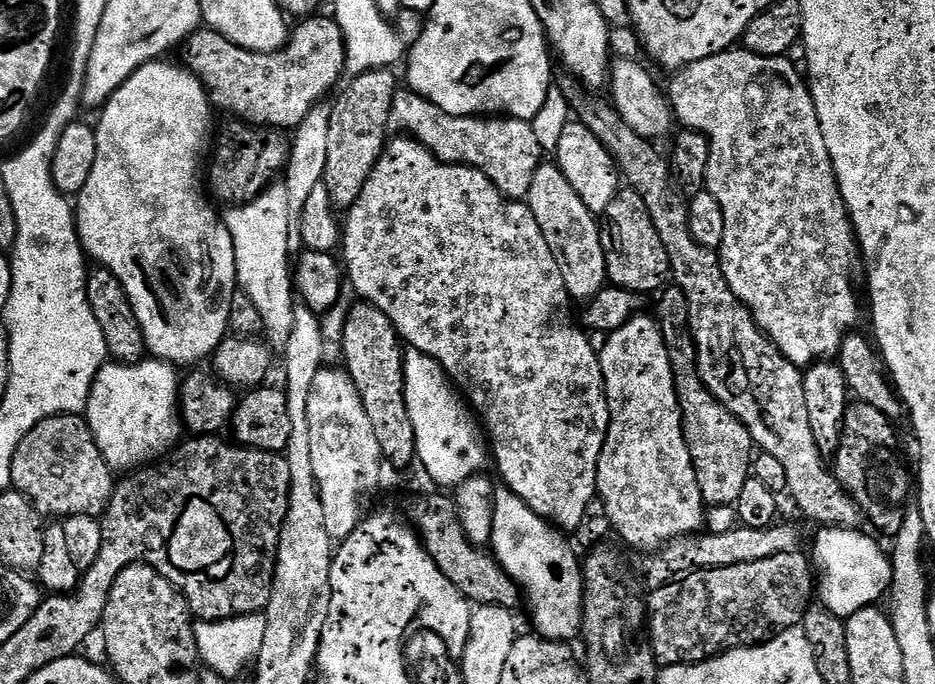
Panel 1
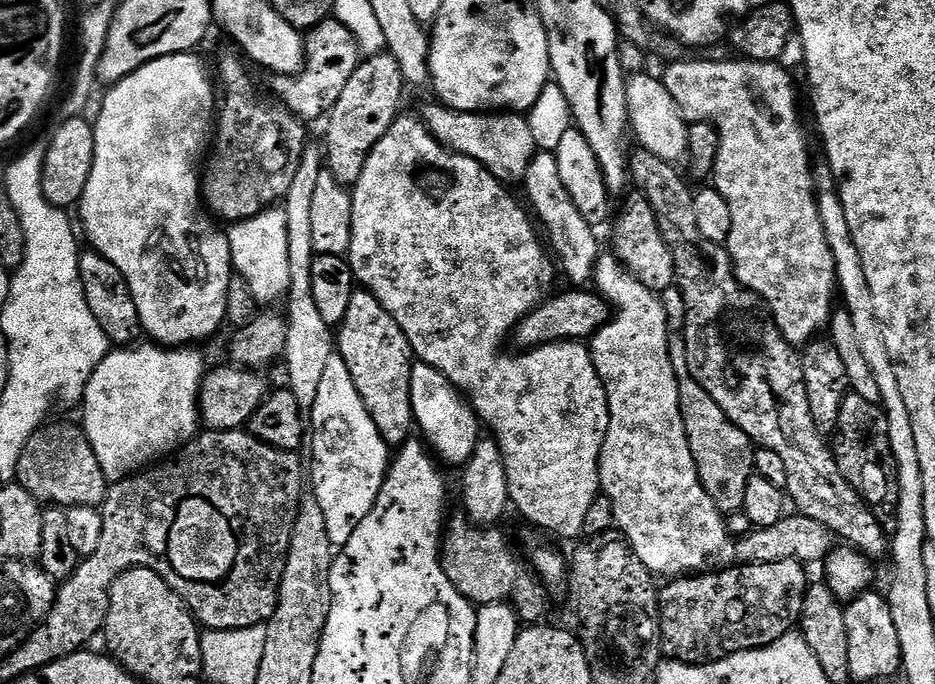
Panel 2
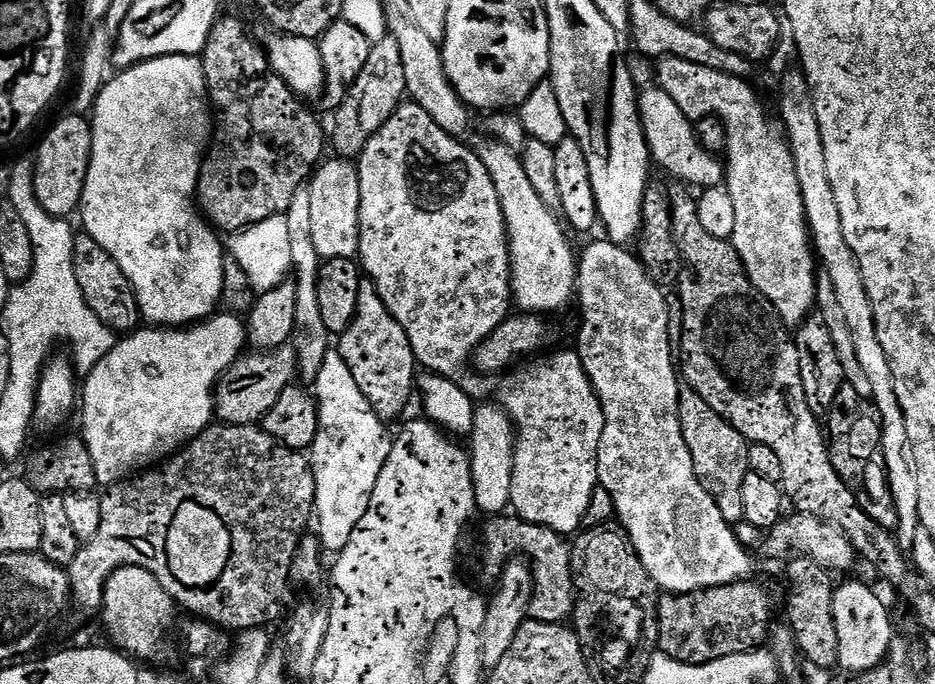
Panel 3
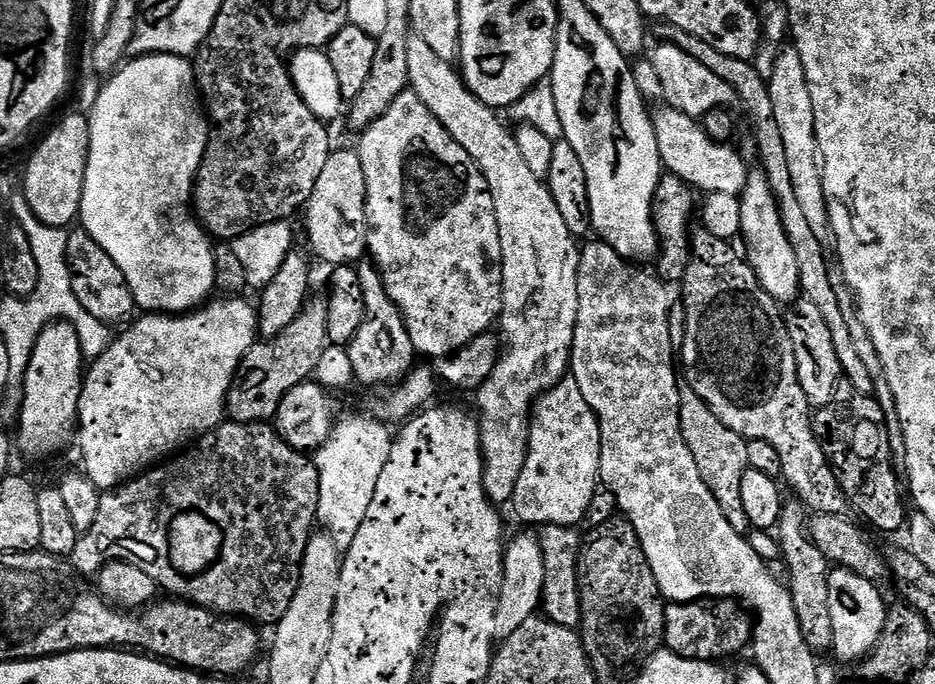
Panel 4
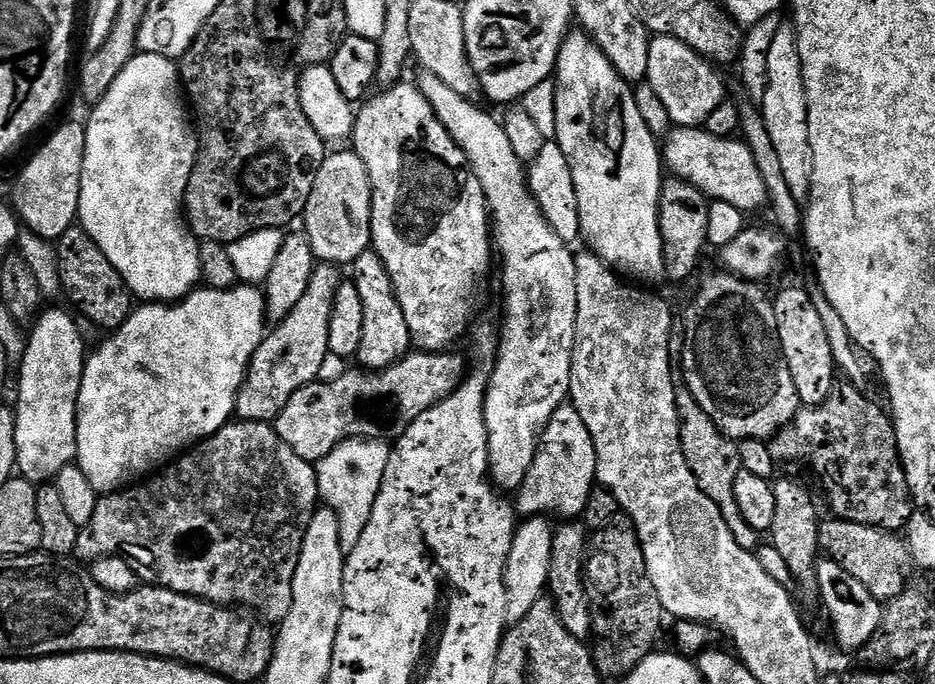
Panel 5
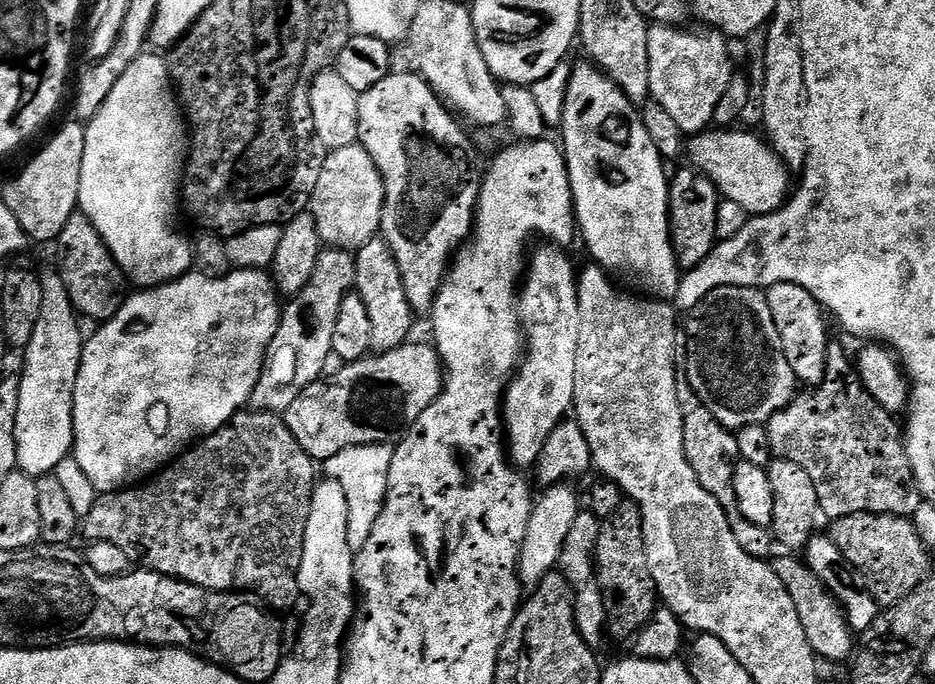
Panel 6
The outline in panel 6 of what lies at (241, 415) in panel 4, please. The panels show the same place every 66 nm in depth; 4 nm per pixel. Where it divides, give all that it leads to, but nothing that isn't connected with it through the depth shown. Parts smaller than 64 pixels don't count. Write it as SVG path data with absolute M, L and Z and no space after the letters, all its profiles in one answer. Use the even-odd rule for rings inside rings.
M325 247L314 266L314 275L310 277L310 282L306 282L306 286L302 286L300 293L291 297L283 305L280 325L270 342L268 352L264 356L264 365L260 370L260 377L252 390L250 404L255 411L277 414L287 412L290 406L294 406L294 398L298 398L302 390L306 390L324 376L324 367L328 364L329 356L332 355L334 325L338 323L338 310L342 310L342 302L353 291L355 282L355 255L343 248Z

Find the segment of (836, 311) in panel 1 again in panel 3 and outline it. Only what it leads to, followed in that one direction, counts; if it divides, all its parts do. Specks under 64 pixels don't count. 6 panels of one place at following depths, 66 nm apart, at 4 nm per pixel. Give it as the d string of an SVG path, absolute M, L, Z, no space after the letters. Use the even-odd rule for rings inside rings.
M667 57L659 61L656 69L656 80L659 87L666 90L666 94L670 94L670 98L674 98L674 102L678 102L678 106L682 110L682 114L686 114L689 120L695 122L700 120L703 116L718 116L721 122L728 128L729 141L736 142L736 140L744 140L744 192L738 190L732 192L734 198L734 234L731 238L731 244L738 254L738 258L742 262L742 266L748 275L748 281L756 287L765 298L774 306L774 310L780 317L783 318L785 324L789 326L799 326L813 315L816 308L816 281L818 279L818 261L815 251L812 247L812 234L808 230L808 219L806 218L806 210L804 209L804 202L802 200L802 190L798 186L798 174L794 168L794 158L792 151L788 145L787 139L782 138L779 131L772 129L772 124L768 121L768 116L764 113L764 104L760 101L760 96L754 89L748 85L749 81L742 76L727 76L718 70L710 70L706 66L694 66L694 62L686 62L682 58Z

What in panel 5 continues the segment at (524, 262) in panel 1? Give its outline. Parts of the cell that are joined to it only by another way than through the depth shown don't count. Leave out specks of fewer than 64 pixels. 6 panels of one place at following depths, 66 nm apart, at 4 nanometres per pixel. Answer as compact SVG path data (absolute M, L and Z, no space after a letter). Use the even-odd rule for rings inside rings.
M401 82L377 91L369 95L367 99L359 105L356 112L356 125L352 128L350 137L351 147L360 155L366 170L370 174L370 186L372 187L372 243L371 251L382 258L386 266L386 274L390 274L390 282L394 286L396 301L398 306L402 306L402 314L406 314L406 326L412 335L413 345L417 349L425 352L442 352L451 349L452 343L469 329L468 319L472 316L472 311L476 308L476 295L480 292L480 283L488 276L488 267L494 260L494 228L490 223L490 213L488 210L488 200L484 197L482 182L474 174L472 164L466 158L462 149L456 147L454 138L446 130L436 117L434 106L420 92L415 83ZM565 402L558 410L554 410L548 424L540 433L540 445L536 451L536 457L530 466L530 474L526 474L522 486L515 493L514 507L524 518L545 514L551 514L553 517L564 516L560 518L576 518L583 513L586 498L590 498L596 483L596 451L594 442L590 438L590 430L586 430L586 422L582 422L582 414L578 414L575 406Z

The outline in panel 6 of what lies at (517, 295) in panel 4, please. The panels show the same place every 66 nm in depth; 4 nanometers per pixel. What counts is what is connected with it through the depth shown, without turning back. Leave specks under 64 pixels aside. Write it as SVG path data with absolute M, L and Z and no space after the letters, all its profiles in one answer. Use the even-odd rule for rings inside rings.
M556 246L544 247L548 248L540 248L536 253L534 253L535 251L531 253L526 264L526 275L523 277L522 287L518 292L518 311L522 331L526 337L526 351L523 353L519 368L516 369L516 375L509 379L502 397L502 428L506 433L506 455L509 461L520 470L525 470L524 468L535 469L536 464L540 461L542 450L546 446L546 438L550 438L552 431L573 411L572 403L574 402L574 358L578 358L578 326L580 325L578 322L578 290L576 289L578 272L575 267L572 269L572 264L568 261L567 254L564 253L567 251Z

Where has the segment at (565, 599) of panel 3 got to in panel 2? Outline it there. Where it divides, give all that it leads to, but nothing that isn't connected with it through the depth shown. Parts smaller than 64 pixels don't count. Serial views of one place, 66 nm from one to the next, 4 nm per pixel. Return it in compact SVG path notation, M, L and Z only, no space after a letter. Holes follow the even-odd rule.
M449 515L446 520L446 527L442 532L440 564L444 567L446 578L450 578L450 586L454 586L454 590L458 590L458 594L465 596L473 606L510 601L517 617L525 625L539 625L543 621L540 619L548 612L549 589L546 587L544 581L532 571L527 559L520 560L515 546L512 545L511 538L503 532L503 527L477 526L469 521L467 515L459 515Z

